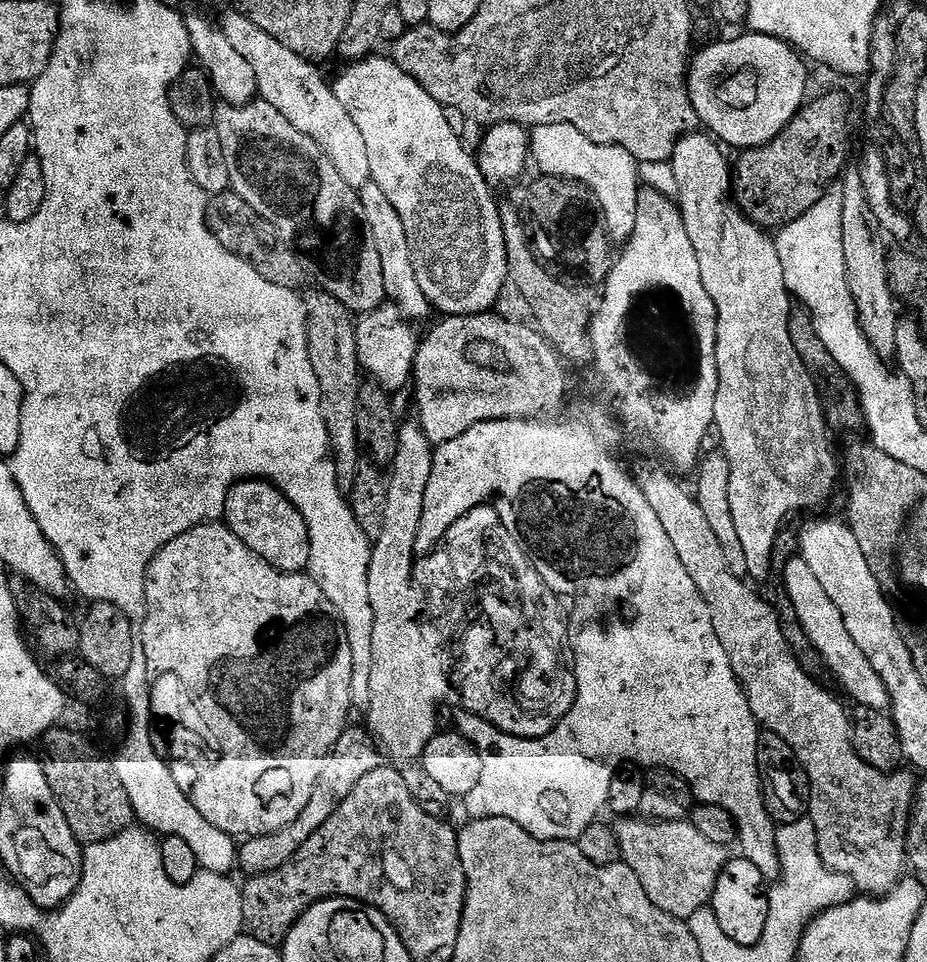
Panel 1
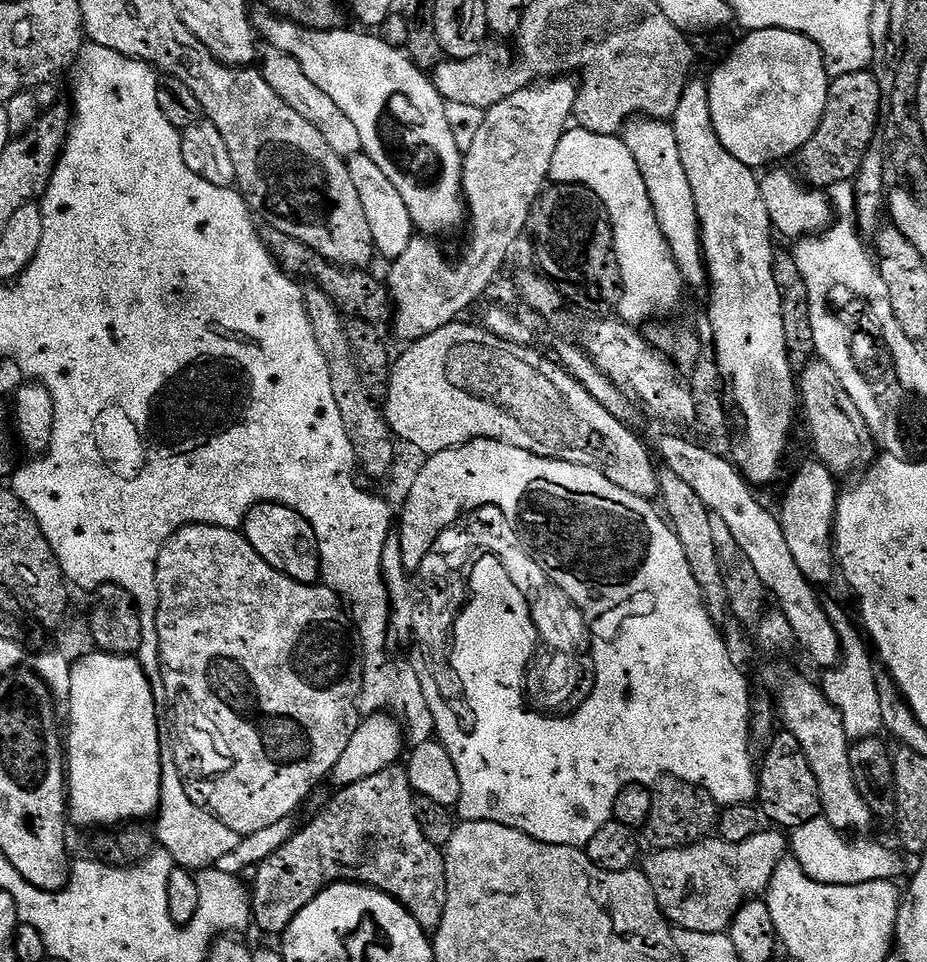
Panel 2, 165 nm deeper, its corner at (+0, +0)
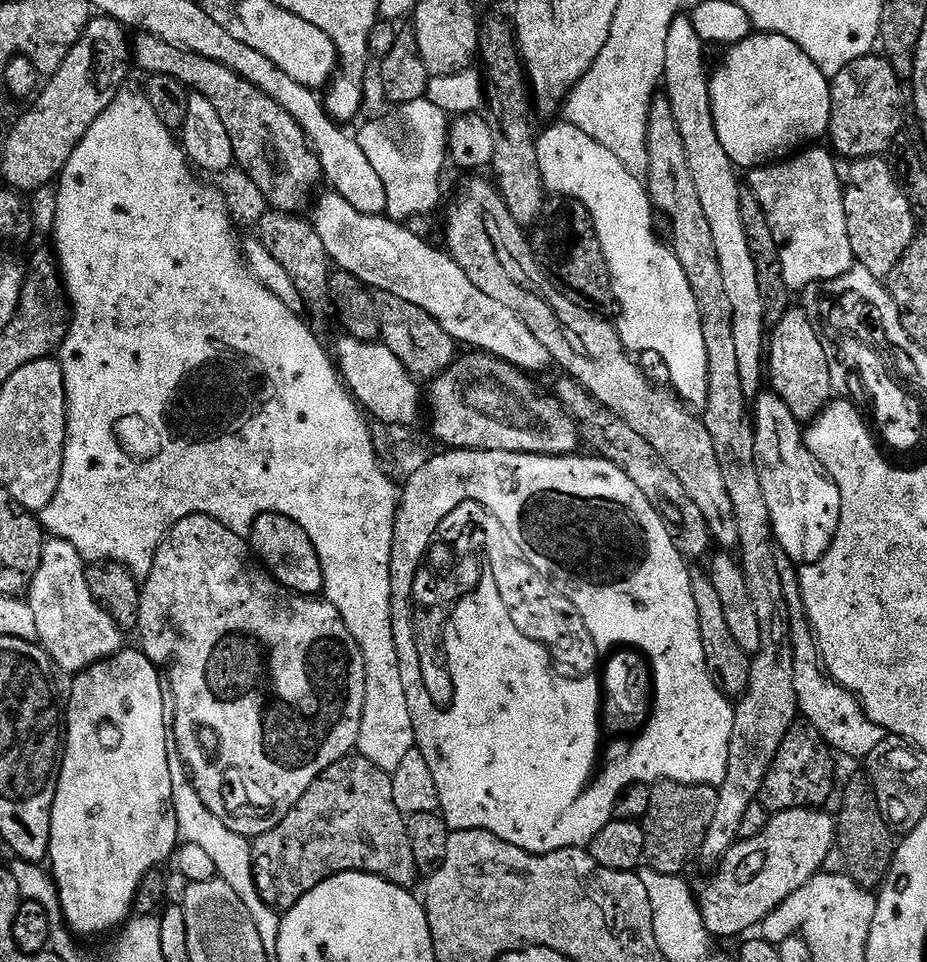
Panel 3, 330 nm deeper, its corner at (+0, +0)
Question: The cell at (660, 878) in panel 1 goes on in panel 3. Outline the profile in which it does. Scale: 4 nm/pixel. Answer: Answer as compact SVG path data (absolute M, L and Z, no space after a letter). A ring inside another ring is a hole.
M820 808L777 811L756 836L744 838L730 852L720 873L698 896L704 926L713 937L740 936L763 924L764 919L790 894L825 871L824 863L836 844L836 820Z

